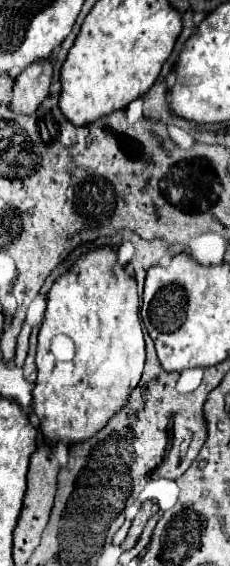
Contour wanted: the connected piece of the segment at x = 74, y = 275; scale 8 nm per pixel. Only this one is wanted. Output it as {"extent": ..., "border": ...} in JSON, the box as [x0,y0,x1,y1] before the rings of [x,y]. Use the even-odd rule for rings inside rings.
{"extent":[32,247,144,443],"border":[[[96,247],[84,253],[68,273],[54,281],[38,333],[38,379],[32,391],[34,413],[48,441],[80,443],[90,439],[126,403],[144,367],[138,309],[136,277],[118,263],[118,253],[112,247]],[[56,335],[66,335],[74,341],[76,355],[72,361],[62,363],[50,353],[50,343]]]}

